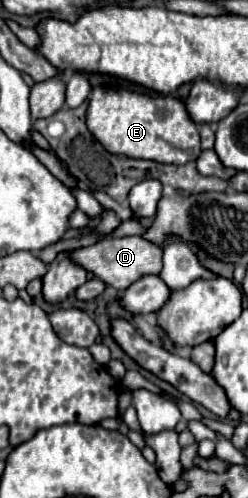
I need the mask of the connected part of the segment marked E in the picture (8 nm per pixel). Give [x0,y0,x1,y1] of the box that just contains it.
[87,89,201,163]

